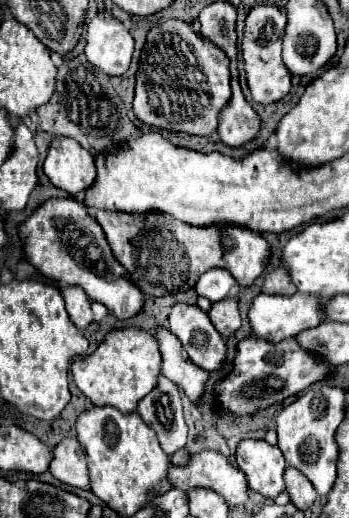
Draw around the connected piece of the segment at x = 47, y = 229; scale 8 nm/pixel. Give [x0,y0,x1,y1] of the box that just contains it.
[18,196,144,320]

